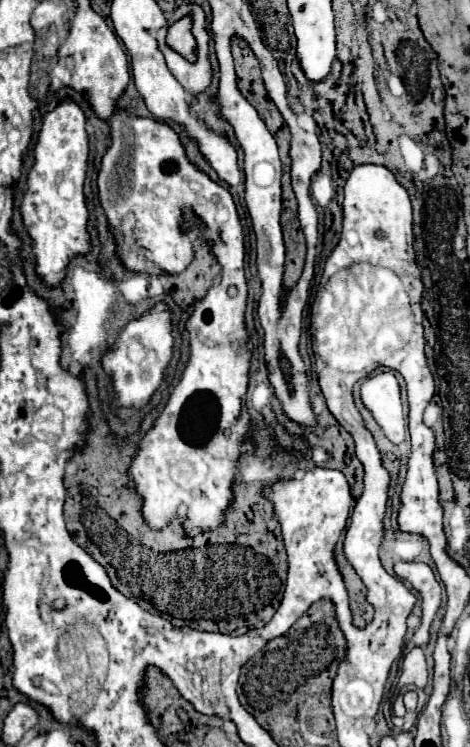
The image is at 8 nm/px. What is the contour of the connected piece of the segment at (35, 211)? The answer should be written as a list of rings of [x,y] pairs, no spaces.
[[[71,100],[61,102],[53,112],[43,118],[43,128],[39,132],[39,142],[33,150],[35,164],[29,172],[27,192],[21,204],[21,214],[29,236],[33,238],[37,274],[47,284],[57,284],[65,276],[65,266],[73,254],[89,252],[87,234],[87,208],[83,196],[83,180],[89,156],[85,116],[83,110]]]

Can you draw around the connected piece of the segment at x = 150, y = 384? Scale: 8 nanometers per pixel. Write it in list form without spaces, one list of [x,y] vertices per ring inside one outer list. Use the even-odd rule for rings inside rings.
[[[157,304],[153,310],[133,320],[121,332],[115,348],[103,356],[103,368],[111,374],[113,388],[117,392],[119,406],[143,406],[163,380],[163,370],[171,360],[173,336],[171,336],[171,316],[165,306]]]

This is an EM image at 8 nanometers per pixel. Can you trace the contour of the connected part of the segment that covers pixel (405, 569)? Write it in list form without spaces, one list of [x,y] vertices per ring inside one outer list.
[[[397,562],[395,564],[395,574],[401,580],[407,580],[419,594],[423,604],[427,606],[427,614],[435,614],[439,610],[437,604],[443,602],[443,584],[435,576],[435,572],[427,564],[417,564],[417,562]]]

